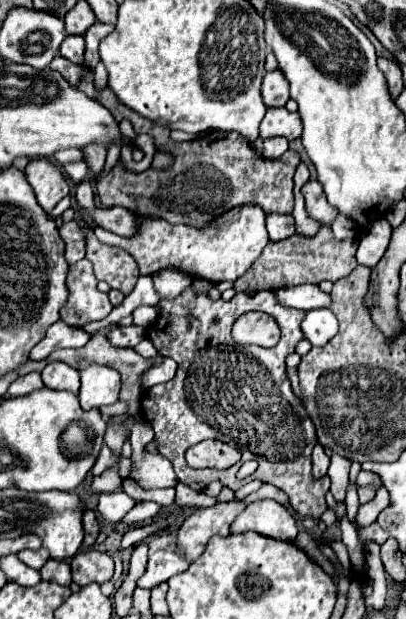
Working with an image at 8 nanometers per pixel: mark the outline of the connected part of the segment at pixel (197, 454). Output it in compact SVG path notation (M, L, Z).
M208 439L190 447L185 459L188 466L194 469L226 469L240 459L240 453L220 440Z

